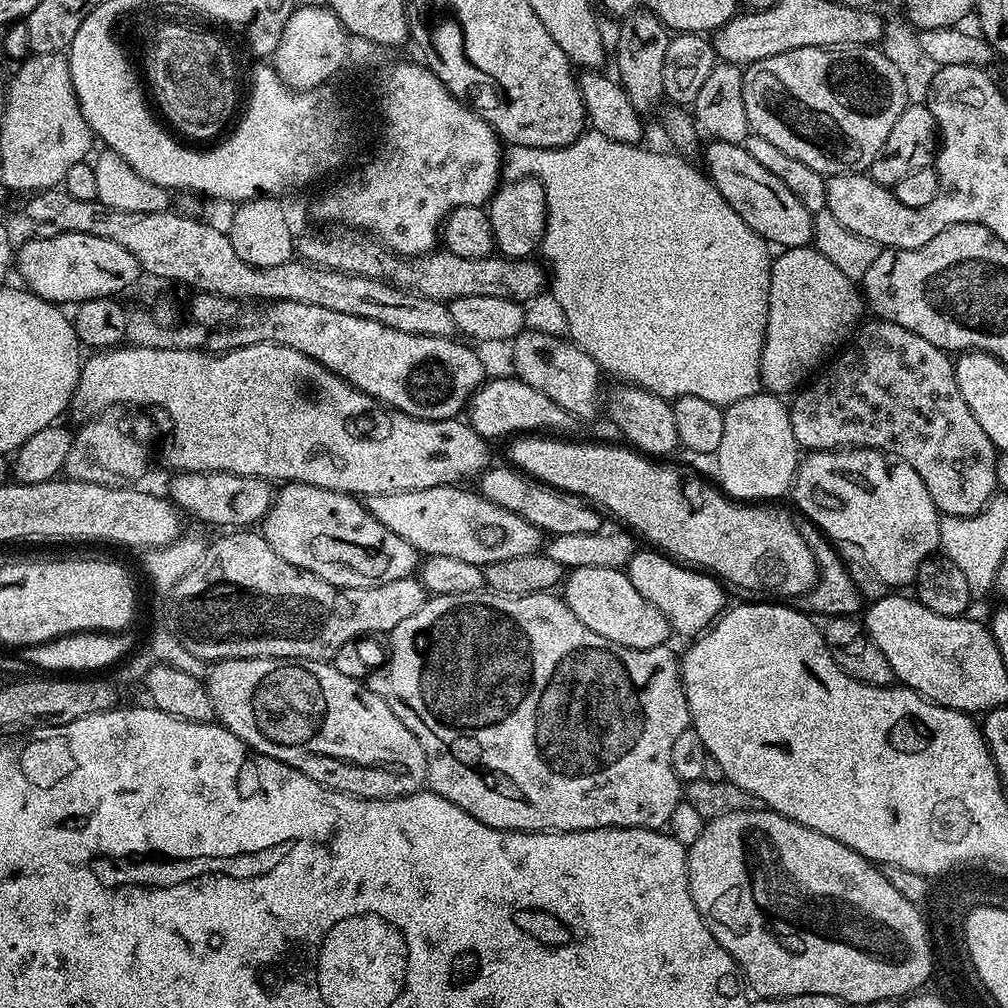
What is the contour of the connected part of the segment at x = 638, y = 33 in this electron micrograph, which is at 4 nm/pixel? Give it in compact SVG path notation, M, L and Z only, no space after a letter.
M643 10L631 12L630 15L623 17L619 21L619 26L620 33L618 34L618 42L614 53L616 68L620 71L618 79L621 86L626 90L634 110L641 114L647 114L651 108L658 107L657 109L659 109L661 107L660 100L665 99L664 87L662 86L662 66L666 66L666 50L670 39L670 29L653 12Z

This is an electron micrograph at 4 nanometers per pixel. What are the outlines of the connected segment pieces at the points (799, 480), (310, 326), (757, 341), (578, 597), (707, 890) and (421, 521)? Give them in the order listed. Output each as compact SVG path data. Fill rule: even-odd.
M849 448L847 450L812 450L799 461L796 478L790 489L791 499L796 499L799 511L809 516L821 532L841 545L853 544L861 560L888 586L911 585L918 566L940 548L941 513L926 490L926 482L906 462L878 452L874 448Z
M278 300L265 308L268 309L261 314L260 321L249 328L213 331L207 347L219 354L261 342L290 346L362 394L415 420L459 417L467 409L468 399L486 379L479 354L459 344L464 342L456 338L402 334L402 330L382 326L382 322L338 314L338 310L326 310L323 306L306 306L306 302Z
M586 130L574 142L570 142L570 146L562 146L561 148L535 148L534 146L508 144L502 152L502 176L505 181L521 180L528 176L543 186L546 194L548 217L546 218L546 230L544 231L544 237L538 252L539 255L544 255L545 261L543 260L543 263L550 273L550 295L557 300L558 306L562 308L565 314L566 332L572 343L578 345L586 354L590 354L590 358L594 358L594 362L601 370L607 373L607 375L609 372L610 375L617 376L617 381L635 384L638 388L645 388L646 391L652 392L654 395L660 396L663 400L669 402L676 401L679 396L693 396L694 398L706 398L706 402L711 404L727 406L738 402L742 398L750 398L756 392L761 391L762 388L760 383L760 359L764 349L764 335L766 334L766 322L768 321L768 274L770 271L770 255L768 256L768 251L770 251L770 245L757 232L750 230L750 226L746 226L746 222L742 222L742 218L738 218L738 214L734 214L734 210L730 210L730 202L726 202L726 198L722 198L722 194L718 194L716 187L712 185L711 180L708 179L707 175L699 167L696 169L692 162L689 162L679 154L673 154L671 151L668 151L669 153L651 152L650 149L644 147L640 144L614 142L614 138L606 138L606 134L598 134L591 130Z
M586 566L573 568L562 581L562 599L572 611L574 618L582 622L582 626L590 626L594 634L602 634L602 638L610 638L610 642L618 642L618 646L626 646L634 650L650 650L662 648L669 643L668 636L673 635L672 625L638 590L634 590L634 582L630 582L627 571L618 568L599 568Z
M742 810L722 814L707 821L702 834L698 836L698 842L687 845L686 851L690 898L712 937L732 955L732 960L742 973L747 987L757 997L766 1000L788 1000L791 996L832 996L835 1000L845 1000L850 1006L871 1006L880 999L896 1002L901 998L911 997L917 990L923 989L920 987L927 982L928 975L933 975L933 942L930 939L929 925L926 920L924 925L924 920L920 917L921 909L906 902L906 898L902 898L902 894L898 894L898 890L890 886L883 871L862 854L850 850L850 846L834 838L826 838L826 834L818 834L818 830L810 830L810 826L802 826L777 812Z
M443 484L426 490L387 492L367 497L366 507L386 530L394 530L398 538L406 538L425 557L459 558L461 562L483 566L506 562L506 558L522 558L542 548L540 529L510 510L494 506L494 502L477 491L467 492L464 486Z

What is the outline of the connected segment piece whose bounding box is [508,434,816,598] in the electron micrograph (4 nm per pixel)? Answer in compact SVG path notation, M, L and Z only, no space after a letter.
M544 434L521 435L509 443L513 443L508 448L508 456L513 461L509 461L533 480L539 480L562 492L582 496L605 513L613 512L618 519L629 524L627 527L633 533L641 532L652 543L649 545L729 585L737 584L748 592L769 592L772 598L799 598L816 584L816 563L814 554L810 554L810 546L802 542L802 534L798 534L795 519L779 512L776 506L737 502L725 495L719 487L711 488L702 477L668 464L672 462L657 462L628 446L611 448L608 444L575 444L572 440L564 439L568 438L549 438Z

